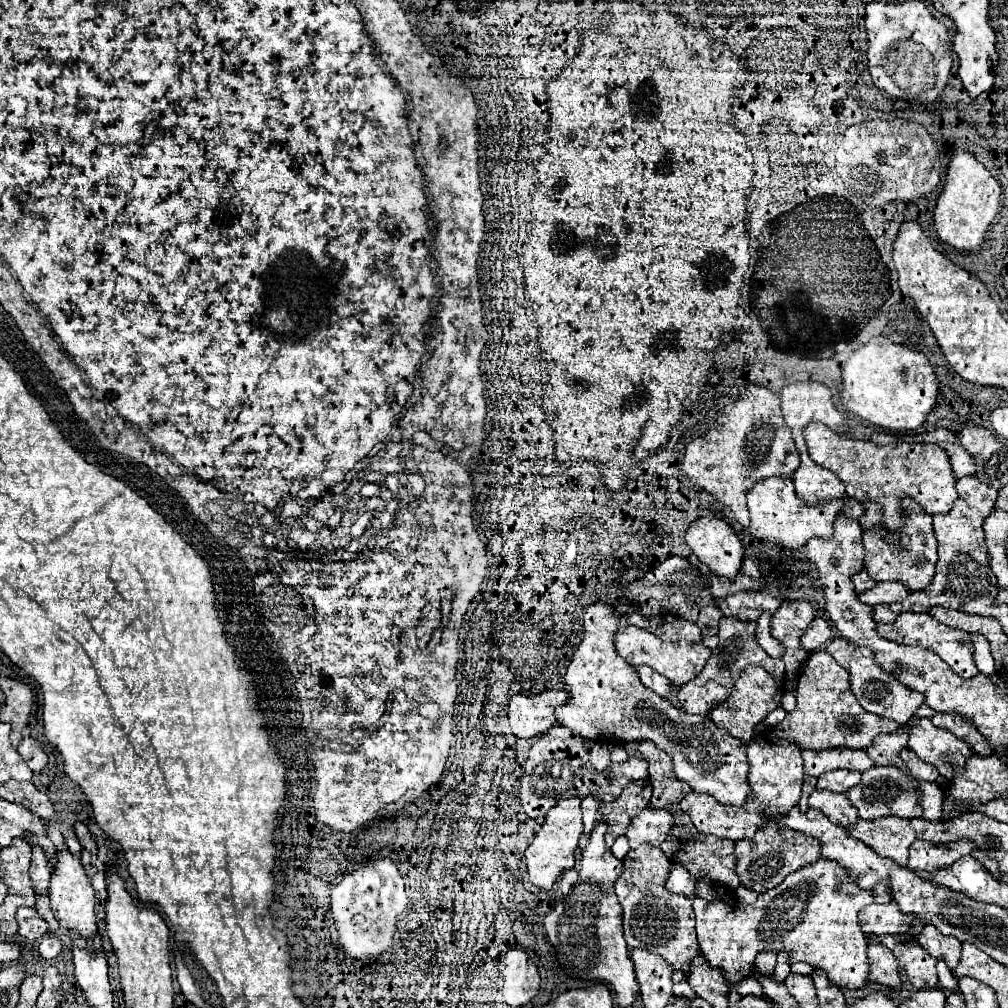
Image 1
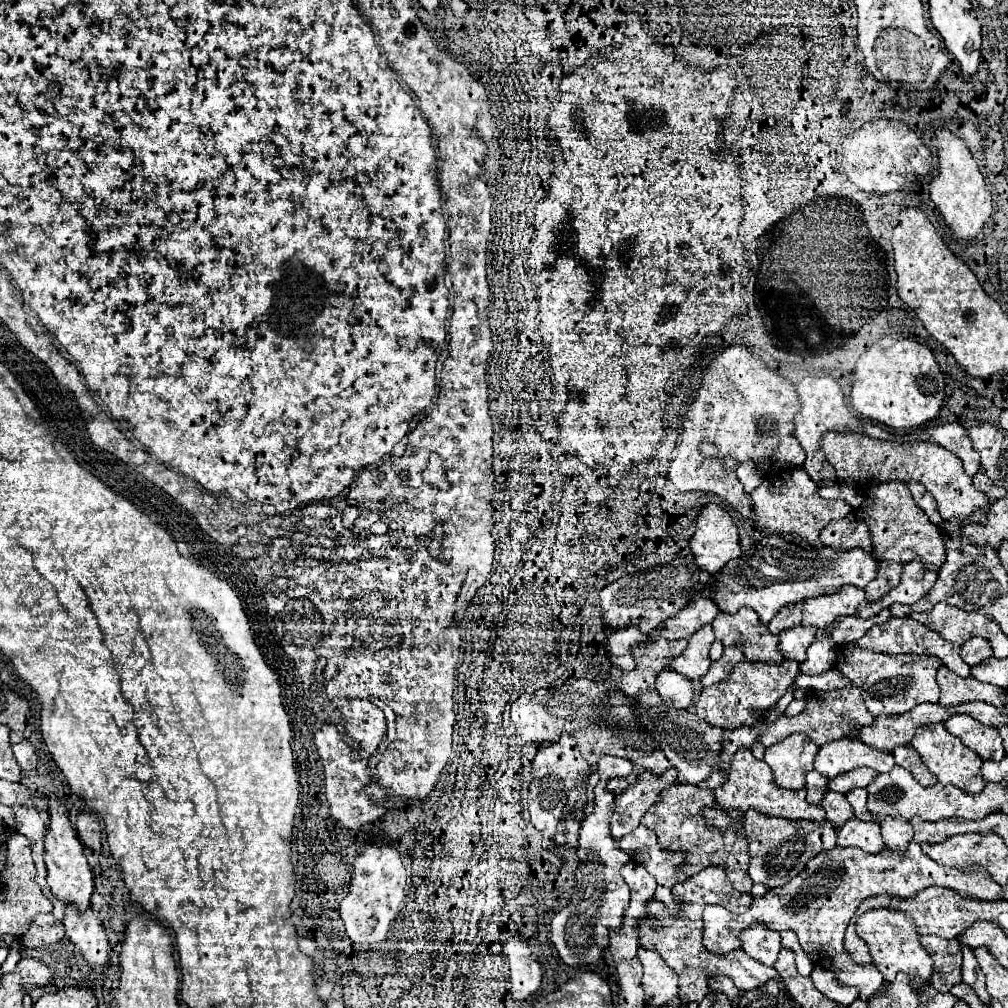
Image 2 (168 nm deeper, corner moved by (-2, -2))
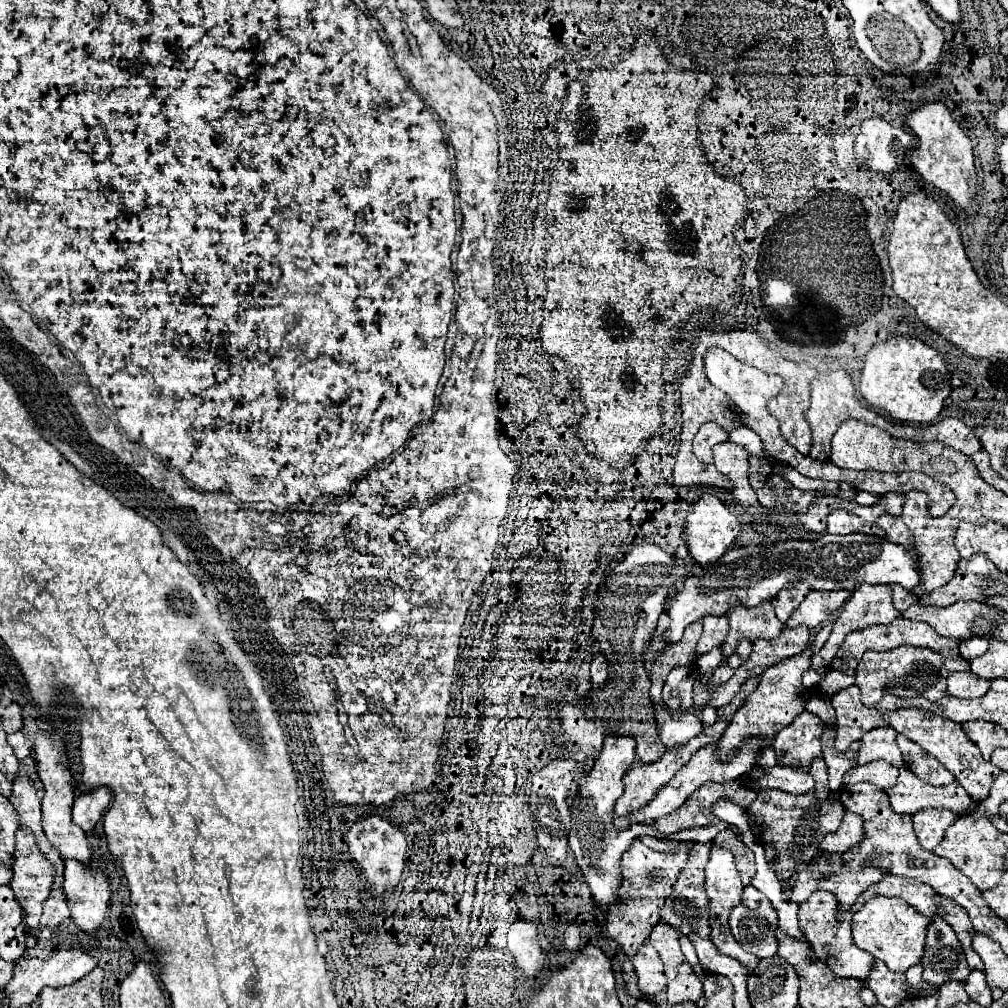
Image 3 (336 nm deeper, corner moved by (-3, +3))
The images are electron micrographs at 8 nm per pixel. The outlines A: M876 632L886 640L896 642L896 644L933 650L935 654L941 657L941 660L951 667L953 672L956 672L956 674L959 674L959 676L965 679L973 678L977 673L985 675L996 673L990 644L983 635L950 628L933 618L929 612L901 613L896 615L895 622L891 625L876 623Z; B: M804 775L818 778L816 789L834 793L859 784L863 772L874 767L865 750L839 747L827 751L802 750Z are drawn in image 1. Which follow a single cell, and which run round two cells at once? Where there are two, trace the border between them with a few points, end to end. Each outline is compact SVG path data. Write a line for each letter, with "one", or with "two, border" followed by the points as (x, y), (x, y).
A: two, border (970, 633), (974, 650), (974, 664), (979, 672)
B: two, border (861, 773), (852, 769), (840, 768), (830, 769), (817, 777)

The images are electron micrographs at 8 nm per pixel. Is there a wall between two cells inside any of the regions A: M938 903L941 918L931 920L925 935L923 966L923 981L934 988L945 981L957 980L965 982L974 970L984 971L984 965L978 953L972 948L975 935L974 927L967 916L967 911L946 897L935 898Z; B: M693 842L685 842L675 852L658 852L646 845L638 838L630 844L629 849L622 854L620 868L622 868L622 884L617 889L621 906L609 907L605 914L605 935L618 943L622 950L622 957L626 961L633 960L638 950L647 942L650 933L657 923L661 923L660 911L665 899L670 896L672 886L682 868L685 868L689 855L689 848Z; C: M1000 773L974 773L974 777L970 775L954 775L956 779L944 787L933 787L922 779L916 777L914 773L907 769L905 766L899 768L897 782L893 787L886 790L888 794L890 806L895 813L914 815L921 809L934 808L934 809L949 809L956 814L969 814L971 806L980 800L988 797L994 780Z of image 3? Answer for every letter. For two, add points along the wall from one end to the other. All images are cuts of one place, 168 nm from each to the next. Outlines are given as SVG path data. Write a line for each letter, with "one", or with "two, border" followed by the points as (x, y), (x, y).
A: two, border (941, 918), (955, 932), (970, 972)
B: one
C: two, border (954, 780), (966, 791), (976, 802)

